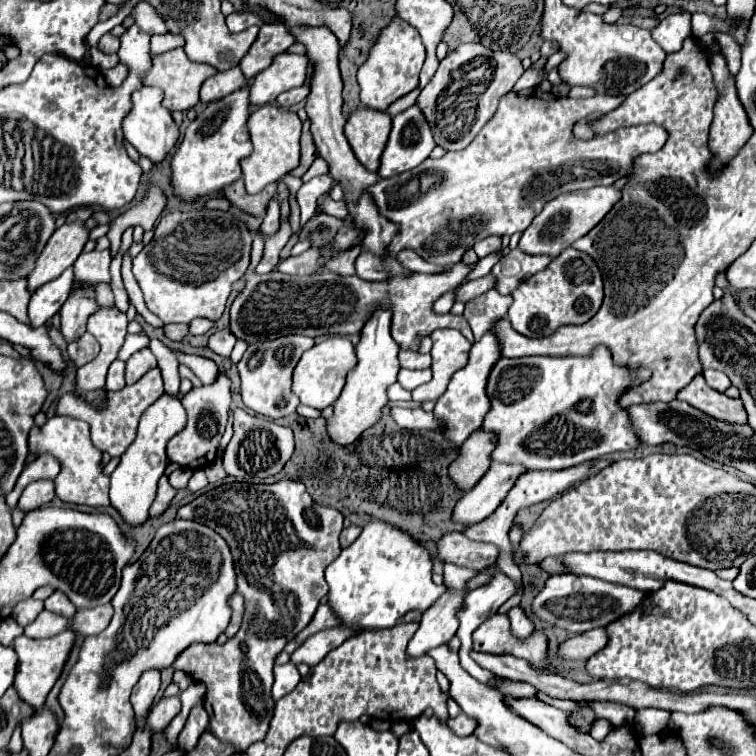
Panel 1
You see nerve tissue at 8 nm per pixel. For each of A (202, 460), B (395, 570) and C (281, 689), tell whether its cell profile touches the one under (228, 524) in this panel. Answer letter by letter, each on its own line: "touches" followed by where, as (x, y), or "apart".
A: apart
B: touches (324, 572)
C: touches (272, 683)

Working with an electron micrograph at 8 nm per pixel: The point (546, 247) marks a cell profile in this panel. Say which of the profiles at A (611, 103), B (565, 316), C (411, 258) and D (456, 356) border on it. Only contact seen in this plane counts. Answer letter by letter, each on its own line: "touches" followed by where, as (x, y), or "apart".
A: touches (579, 190)
B: touches (562, 250)
C: apart
D: apart

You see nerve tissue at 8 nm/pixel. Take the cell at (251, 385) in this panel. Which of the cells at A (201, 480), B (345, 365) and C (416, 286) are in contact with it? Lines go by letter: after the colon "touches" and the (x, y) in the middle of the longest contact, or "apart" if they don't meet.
A: apart
B: touches (292, 374)
C: touches (282, 335)

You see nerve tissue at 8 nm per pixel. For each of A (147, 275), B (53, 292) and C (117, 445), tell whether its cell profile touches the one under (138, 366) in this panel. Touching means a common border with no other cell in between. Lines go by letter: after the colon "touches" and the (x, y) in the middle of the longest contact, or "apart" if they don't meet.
A: apart
B: apart
C: touches (141, 376)

